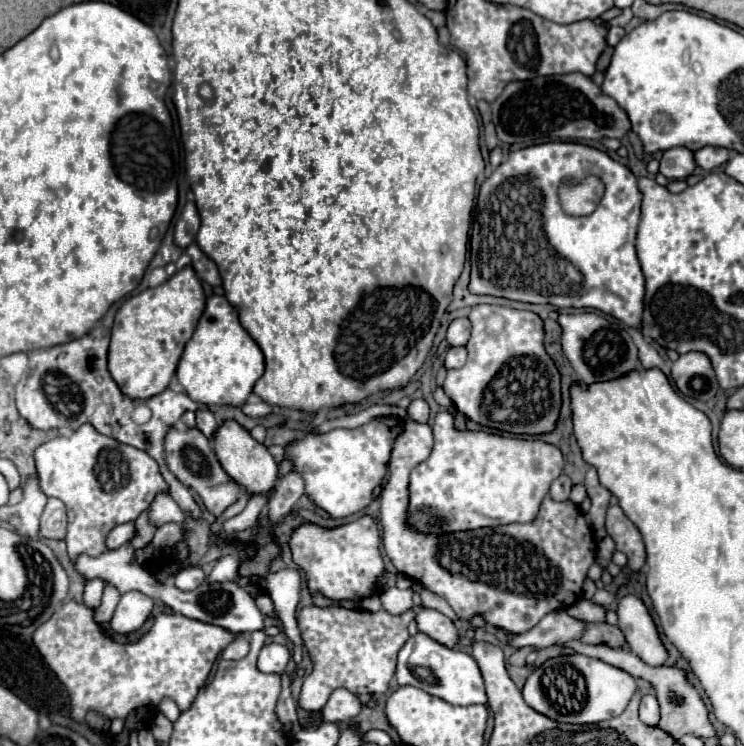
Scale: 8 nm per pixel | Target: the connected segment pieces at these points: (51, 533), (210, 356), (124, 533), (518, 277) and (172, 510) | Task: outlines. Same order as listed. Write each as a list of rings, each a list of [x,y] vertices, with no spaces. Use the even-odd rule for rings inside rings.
[[[48,498],[44,514],[40,518],[40,536],[62,540],[66,536],[66,508],[58,498]]]
[[[212,296],[206,302],[206,310],[188,340],[176,376],[184,386],[186,394],[200,404],[206,406],[236,406],[240,408],[248,396],[256,380],[264,374],[264,354],[258,344],[250,338],[250,334],[242,328],[238,320],[238,310],[230,306],[224,296]]]
[[[126,522],[122,526],[114,526],[114,530],[110,530],[110,534],[106,536],[106,546],[108,546],[108,550],[116,550],[122,544],[130,542],[134,536],[136,536],[134,522]]]
[[[546,142],[546,144],[536,144],[536,146],[528,146],[524,150],[516,150],[510,152],[508,160],[504,164],[500,164],[490,178],[484,180],[480,194],[478,194],[478,206],[476,206],[476,214],[474,214],[474,222],[472,222],[472,234],[470,234],[470,262],[472,262],[472,276],[470,276],[470,286],[468,290],[472,294],[490,294],[490,296],[502,296],[508,300],[518,300],[518,302],[530,302],[530,304],[552,304],[558,308],[596,308],[604,314],[610,314],[614,318],[618,318],[620,322],[628,324],[628,326],[638,326],[642,320],[642,300],[644,300],[644,274],[640,270],[640,262],[636,258],[636,230],[638,230],[638,222],[640,222],[640,202],[642,202],[642,194],[638,190],[636,184],[636,176],[622,166],[620,162],[612,160],[606,152],[584,146],[584,144],[576,144],[576,142]],[[588,174],[596,174],[602,178],[602,182],[606,184],[606,194],[598,206],[596,212],[592,212],[590,216],[568,216],[564,214],[560,202],[558,202],[558,186],[562,178],[584,178]]]
[[[158,492],[154,502],[148,508],[148,520],[156,528],[160,528],[162,524],[168,524],[168,522],[180,522],[182,524],[184,518],[186,518],[184,510],[170,498],[168,492]]]

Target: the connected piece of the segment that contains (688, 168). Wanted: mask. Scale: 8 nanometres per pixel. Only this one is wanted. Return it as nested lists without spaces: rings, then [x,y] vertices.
[[[670,148],[660,160],[660,174],[668,180],[684,180],[696,170],[694,152],[688,148]]]

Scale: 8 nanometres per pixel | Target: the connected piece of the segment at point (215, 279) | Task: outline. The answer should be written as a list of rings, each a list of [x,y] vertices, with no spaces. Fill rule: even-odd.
[[[190,244],[186,248],[186,254],[192,258],[192,266],[194,266],[194,270],[196,270],[200,280],[204,280],[204,282],[208,282],[212,286],[220,286],[222,284],[218,266],[198,248],[198,244]]]

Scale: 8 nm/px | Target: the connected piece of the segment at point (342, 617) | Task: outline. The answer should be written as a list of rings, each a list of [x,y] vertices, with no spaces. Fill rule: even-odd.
[[[304,606],[296,620],[304,640],[304,646],[314,664],[310,676],[304,678],[302,692],[298,698],[300,708],[320,710],[332,690],[348,688],[354,694],[384,694],[396,670],[396,656],[404,642],[410,638],[408,624],[416,618],[422,606],[412,606],[404,614],[390,614],[386,610],[366,612],[348,610],[344,606]],[[316,706],[316,708],[310,708]]]

